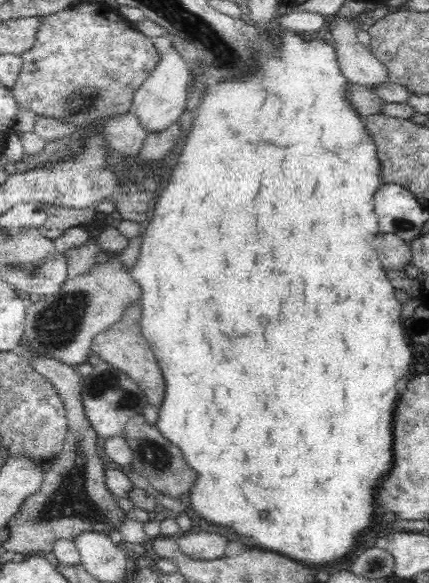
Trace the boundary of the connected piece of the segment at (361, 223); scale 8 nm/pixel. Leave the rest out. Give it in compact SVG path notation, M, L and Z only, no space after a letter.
M279 31L275 45L277 45L277 55L269 55L269 57L259 59L259 69L253 75L249 75L249 77L231 77L231 80L225 80L225 83L219 83L219 85L209 87L205 91L205 97L203 97L203 101L201 101L201 105L197 109L197 117L193 121L191 133L187 135L183 153L179 157L179 163L177 163L177 167L175 167L169 183L163 187L161 195L157 197L153 217L147 229L145 229L145 234L142 235L143 241L139 258L130 272L136 284L142 289L139 301L142 308L140 328L143 337L151 346L160 367L163 381L165 382L165 393L163 393L163 401L159 405L158 417L155 424L159 432L163 434L163 437L166 437L179 448L179 452L181 452L184 461L187 462L187 466L193 469L196 474L195 485L188 494L189 507L185 508L186 512L193 512L193 517L194 515L199 516L200 520L205 520L210 526L227 529L227 531L234 533L236 536L250 540L252 542L250 545L252 549L269 550L295 562L305 564L305 566L331 565L331 563L337 563L337 561L345 559L353 551L357 539L361 537L359 533L363 533L371 525L371 521L374 521L375 515L373 515L373 509L375 509L375 505L378 505L378 503L375 503L373 499L377 499L376 494L379 491L379 486L383 485L383 479L387 477L388 473L391 473L393 465L393 461L391 461L391 457L393 457L392 421L398 401L395 383L408 372L409 363L411 363L411 351L409 351L409 345L407 345L407 341L403 336L401 319L399 318L403 304L395 298L395 288L389 282L389 278L387 278L387 271L383 269L378 255L371 248L371 241L373 241L375 233L378 233L377 216L375 216L373 209L373 193L377 191L380 184L383 184L381 183L381 178L379 178L381 170L379 170L377 150L375 150L375 144L373 144L371 136L367 134L367 129L364 127L364 119L360 118L360 115L345 100L345 85L348 85L348 81L345 80L341 70L339 70L335 46L327 43L327 41L323 41L323 39L303 41L293 31Z

